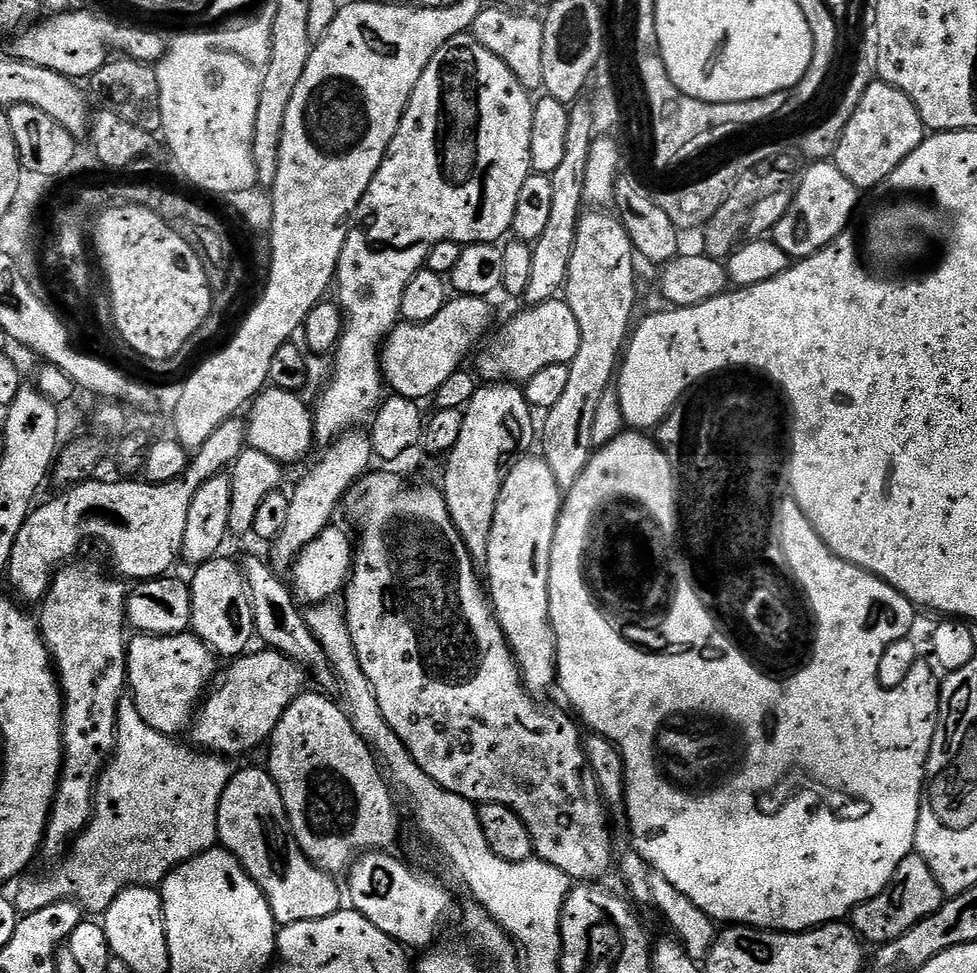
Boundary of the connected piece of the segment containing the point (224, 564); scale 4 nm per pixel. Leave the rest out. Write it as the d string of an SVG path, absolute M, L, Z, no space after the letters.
M213 558L199 565L190 579L192 590L191 631L212 649L217 657L237 658L249 651L248 643L256 636L254 614L244 584L244 574L239 563Z

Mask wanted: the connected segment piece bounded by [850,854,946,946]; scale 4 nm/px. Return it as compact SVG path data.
M913 854L898 862L898 870L894 870L894 878L890 878L882 894L878 894L870 902L858 905L851 914L850 923L861 941L869 945L872 943L872 946L889 944L902 938L902 934L906 934L910 926L918 926L922 918L933 916L944 905L945 899L944 891L938 886L930 866L926 866L921 856Z

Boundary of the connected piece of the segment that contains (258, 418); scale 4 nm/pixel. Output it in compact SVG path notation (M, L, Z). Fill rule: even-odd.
M265 387L252 401L246 416L247 447L251 451L266 454L266 458L274 458L281 466L289 466L288 464L306 459L312 448L312 440L317 439L316 421L313 409L307 408L300 399L297 393Z

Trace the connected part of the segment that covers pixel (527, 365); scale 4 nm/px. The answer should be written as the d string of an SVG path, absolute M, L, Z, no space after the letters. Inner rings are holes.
M557 298L523 309L492 341L474 365L479 379L484 382L527 382L545 366L571 364L578 354L580 331L567 300Z

